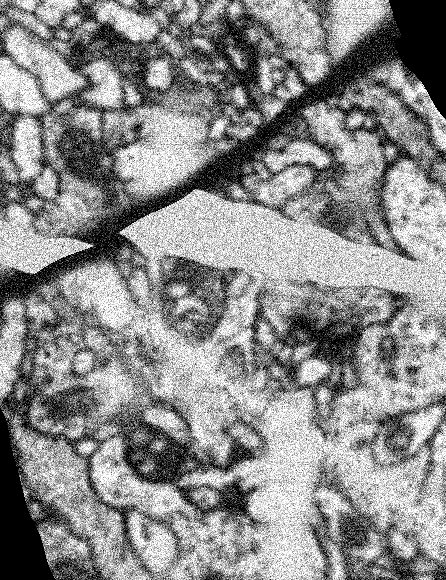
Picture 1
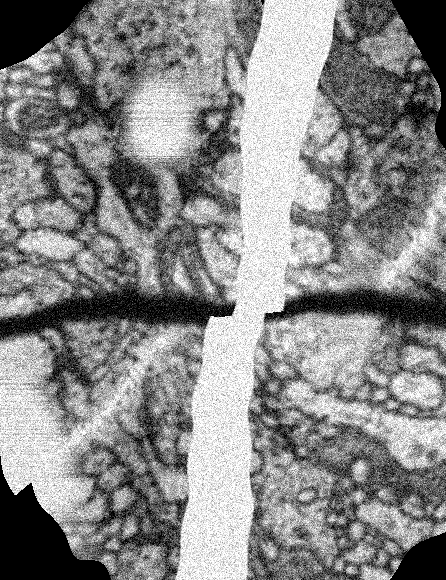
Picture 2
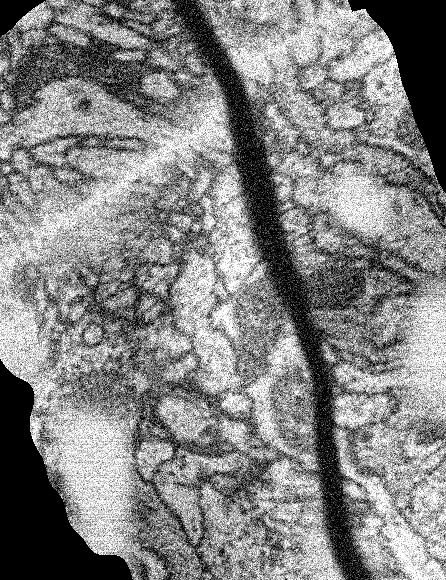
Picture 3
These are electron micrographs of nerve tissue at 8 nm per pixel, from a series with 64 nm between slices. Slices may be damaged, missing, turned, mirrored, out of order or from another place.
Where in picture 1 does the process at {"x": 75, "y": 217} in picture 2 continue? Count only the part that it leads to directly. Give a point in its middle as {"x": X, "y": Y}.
{"x": 429, "y": 361}

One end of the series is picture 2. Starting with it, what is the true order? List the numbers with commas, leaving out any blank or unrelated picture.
2, 3, 1

